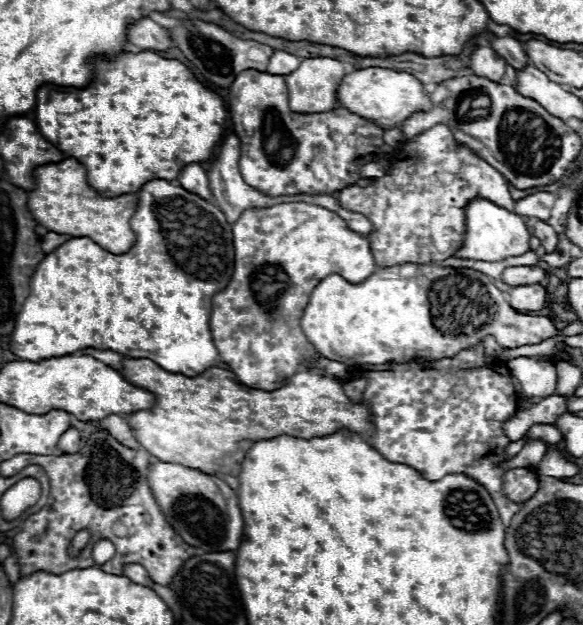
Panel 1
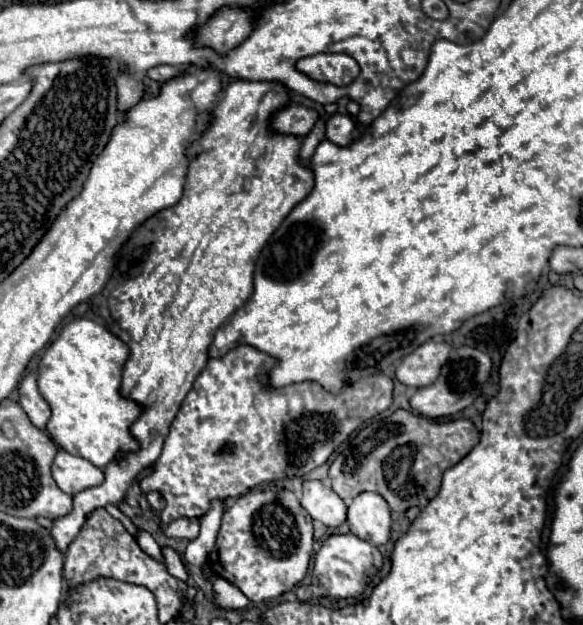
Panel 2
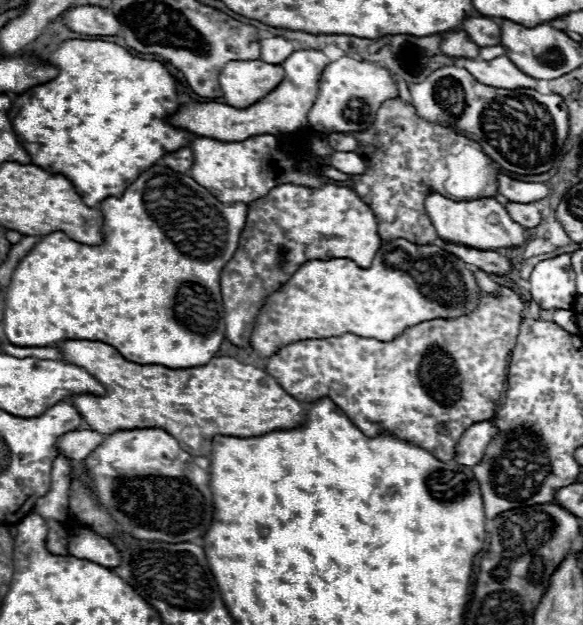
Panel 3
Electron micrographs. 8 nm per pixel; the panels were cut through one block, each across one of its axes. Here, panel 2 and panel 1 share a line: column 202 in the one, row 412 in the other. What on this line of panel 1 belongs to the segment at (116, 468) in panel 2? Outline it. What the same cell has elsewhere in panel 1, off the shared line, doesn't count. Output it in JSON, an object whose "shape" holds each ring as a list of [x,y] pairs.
{"shape":[[[124,358],[120,374],[134,386],[140,386],[154,394],[154,404],[148,410],[138,410],[128,414],[128,424],[138,436],[138,442],[158,460],[166,460],[172,464],[186,464],[188,468],[196,468],[206,474],[232,474],[240,472],[240,462],[244,454],[256,440],[268,440],[282,434],[296,438],[318,438],[328,436],[340,428],[348,428],[358,434],[374,434],[374,426],[368,420],[366,404],[352,404],[342,392],[342,384],[330,376],[318,376],[314,372],[296,372],[286,380],[282,388],[276,390],[256,390],[242,384],[232,370],[224,370],[218,366],[206,368],[206,372],[198,376],[182,376],[162,370],[148,358]]]}

